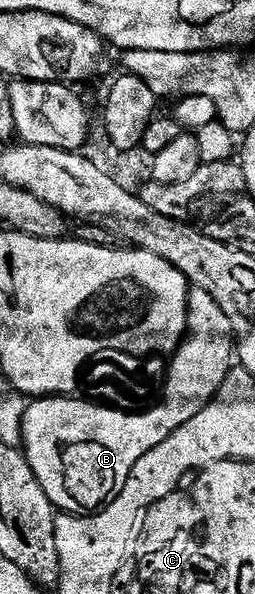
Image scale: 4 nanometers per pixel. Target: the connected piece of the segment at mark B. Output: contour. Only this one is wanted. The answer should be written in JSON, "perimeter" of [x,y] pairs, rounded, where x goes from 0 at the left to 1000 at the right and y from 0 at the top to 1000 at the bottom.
{"perimeter":[[[776,481],[745,483],[741,493],[725,497],[725,520],[722,530],[729,539],[718,540],[710,559],[694,564],[694,572],[678,582],[647,584],[639,589],[600,589],[600,609],[616,609],[616,650],[624,650],[624,663],[639,667],[647,684],[631,689],[604,690],[580,702],[490,702],[475,697],[435,697],[412,690],[373,690],[341,682],[325,670],[259,670],[251,667],[161,667],[141,673],[118,675],[98,687],[98,707],[90,710],[94,734],[90,763],[98,771],[122,781],[122,788],[137,795],[137,801],[153,808],[153,815],[184,828],[184,835],[200,842],[200,848],[227,859],[263,865],[373,865],[384,859],[416,854],[427,847],[443,845],[482,828],[482,822],[498,815],[498,808],[514,801],[514,788],[529,788],[529,781],[545,781],[545,774],[561,774],[561,768],[576,768],[576,761],[592,761],[592,754],[608,754],[624,747],[639,747],[639,741],[655,741],[655,734],[671,734],[702,721],[718,721],[718,714],[733,714],[733,707],[749,707],[765,700],[780,700],[780,694],[816,684],[835,670],[859,660],[859,653],[890,640],[902,623],[922,614],[922,564],[914,561],[914,547],[906,539],[890,539],[890,532],[875,525],[875,519],[859,519],[859,512],[843,512],[843,498],[827,488],[800,490],[796,485]]]}

